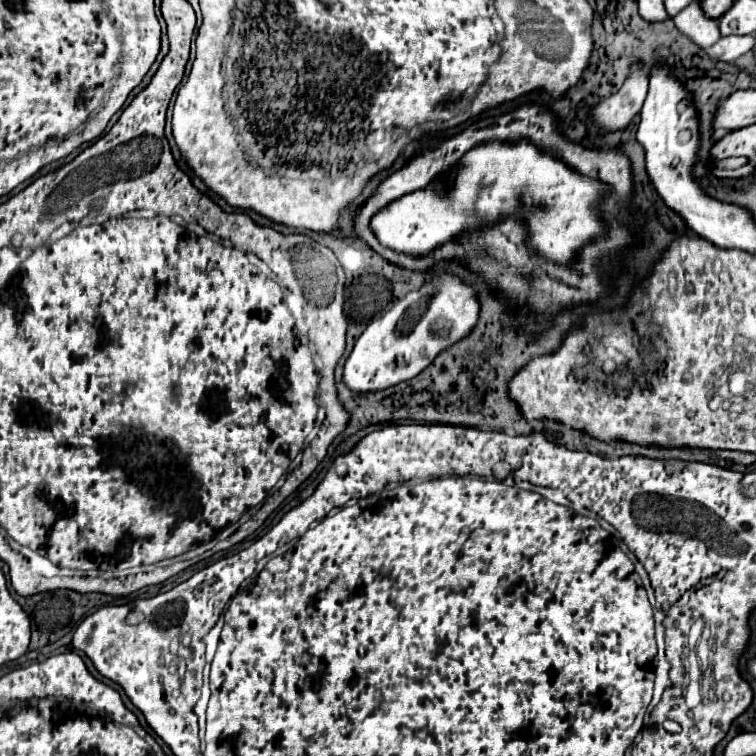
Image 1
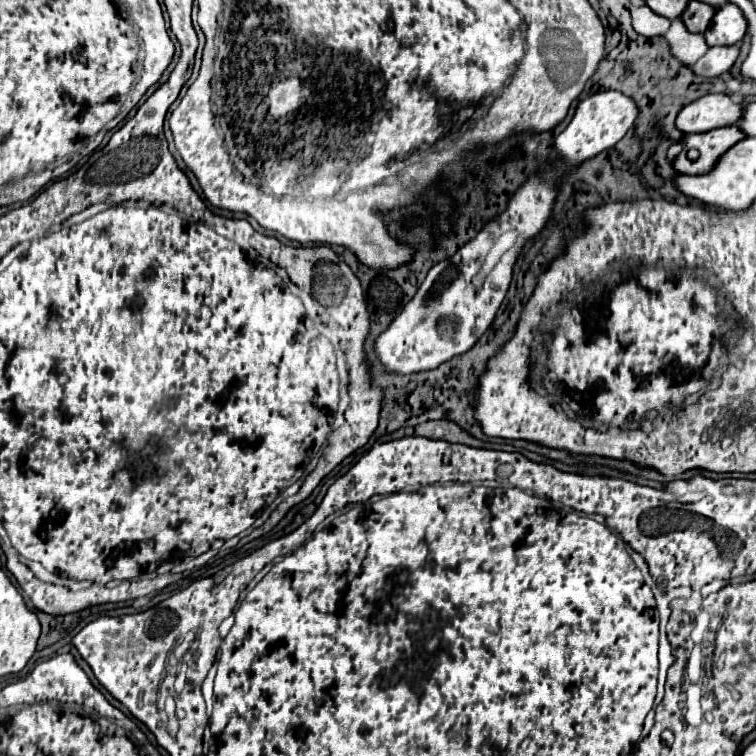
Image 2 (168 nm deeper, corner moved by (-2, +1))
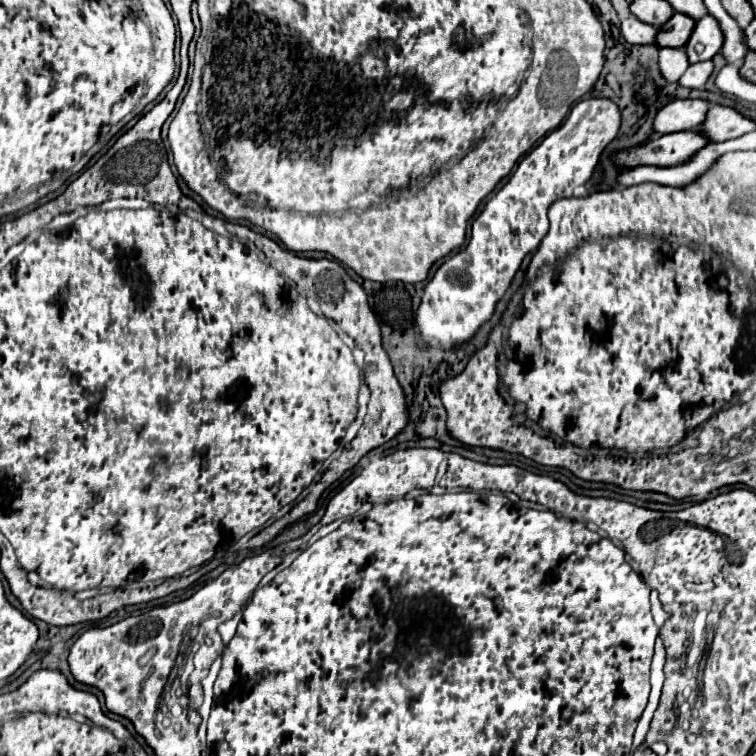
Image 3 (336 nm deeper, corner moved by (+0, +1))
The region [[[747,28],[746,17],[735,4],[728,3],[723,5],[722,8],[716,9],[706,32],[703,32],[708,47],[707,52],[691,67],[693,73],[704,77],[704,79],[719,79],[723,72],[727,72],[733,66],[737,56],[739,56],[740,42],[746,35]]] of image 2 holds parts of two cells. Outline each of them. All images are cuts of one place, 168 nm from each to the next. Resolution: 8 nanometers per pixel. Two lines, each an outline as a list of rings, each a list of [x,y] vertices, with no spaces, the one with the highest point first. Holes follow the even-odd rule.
[[[728,3],[716,9],[703,37],[707,47],[731,46],[741,42],[747,28],[746,17],[741,10],[735,4]]]
[[[740,43],[731,46],[708,47],[704,56],[691,70],[695,75],[704,79],[719,79],[723,72],[727,72],[740,54]]]

